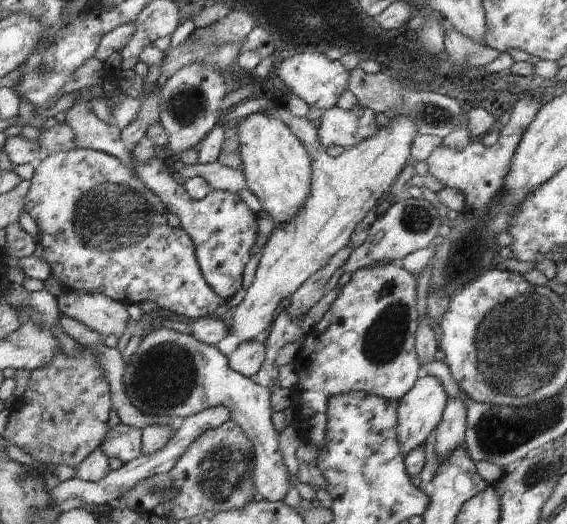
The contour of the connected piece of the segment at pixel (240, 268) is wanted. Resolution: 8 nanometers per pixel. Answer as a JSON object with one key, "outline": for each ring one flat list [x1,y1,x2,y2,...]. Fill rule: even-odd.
{"outline":[[157,157,146,163,135,160,135,173,161,200,168,205,168,211,180,219,181,228,192,236,196,244,196,255,209,286,225,300,233,298,243,286,243,272,251,260,257,238,256,213,241,200,237,193,213,191,203,200,195,200,184,185,179,184,169,172,167,164]]}

